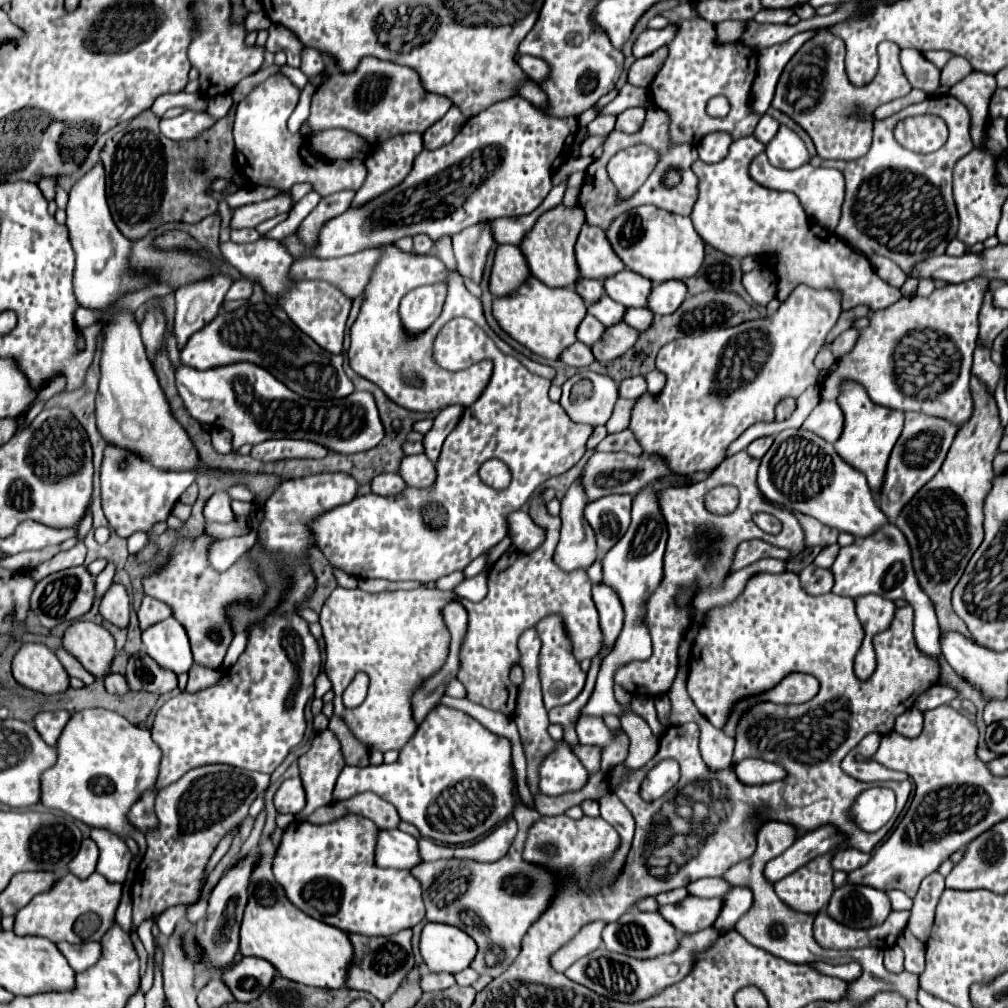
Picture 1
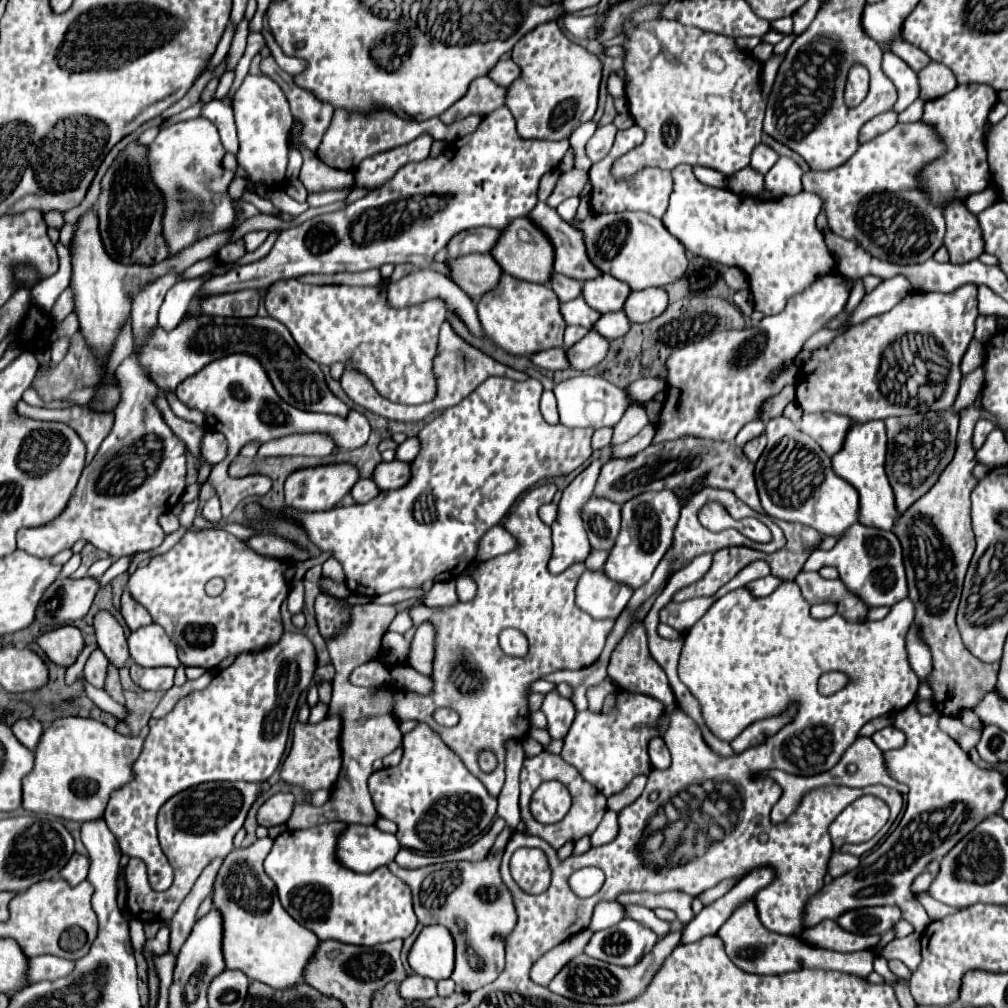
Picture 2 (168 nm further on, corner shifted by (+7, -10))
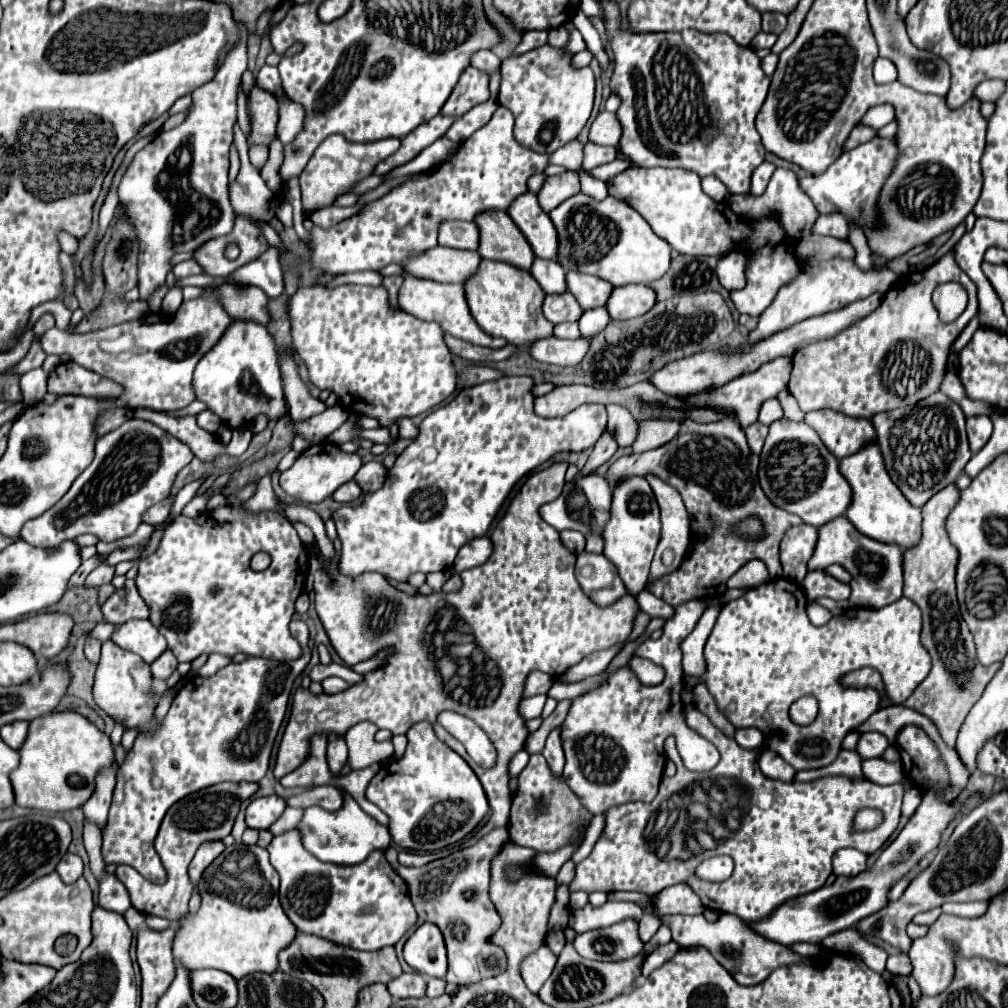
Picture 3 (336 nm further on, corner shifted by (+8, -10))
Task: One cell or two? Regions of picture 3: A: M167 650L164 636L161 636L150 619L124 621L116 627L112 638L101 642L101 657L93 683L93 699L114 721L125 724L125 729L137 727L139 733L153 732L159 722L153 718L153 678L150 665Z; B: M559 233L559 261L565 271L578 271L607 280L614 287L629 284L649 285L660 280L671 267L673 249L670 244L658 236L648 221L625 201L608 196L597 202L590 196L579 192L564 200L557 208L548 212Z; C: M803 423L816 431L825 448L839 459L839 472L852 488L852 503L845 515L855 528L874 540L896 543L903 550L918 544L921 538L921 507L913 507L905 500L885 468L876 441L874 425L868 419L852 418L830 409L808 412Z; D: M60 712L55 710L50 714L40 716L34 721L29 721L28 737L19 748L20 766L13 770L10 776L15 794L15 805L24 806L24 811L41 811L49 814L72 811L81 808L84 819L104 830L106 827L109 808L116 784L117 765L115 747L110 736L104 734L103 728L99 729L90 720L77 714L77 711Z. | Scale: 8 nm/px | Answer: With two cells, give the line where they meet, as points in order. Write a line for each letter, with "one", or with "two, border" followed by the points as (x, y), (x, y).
A: two, border (110, 639), (122, 648), (137, 654), (149, 665)
B: one
C: two, border (875, 440), (865, 443), (855, 452), (839, 459)
D: two, border (116, 765), (114, 764), (109, 769), (102, 770), (98, 774), (91, 796), (81, 807)

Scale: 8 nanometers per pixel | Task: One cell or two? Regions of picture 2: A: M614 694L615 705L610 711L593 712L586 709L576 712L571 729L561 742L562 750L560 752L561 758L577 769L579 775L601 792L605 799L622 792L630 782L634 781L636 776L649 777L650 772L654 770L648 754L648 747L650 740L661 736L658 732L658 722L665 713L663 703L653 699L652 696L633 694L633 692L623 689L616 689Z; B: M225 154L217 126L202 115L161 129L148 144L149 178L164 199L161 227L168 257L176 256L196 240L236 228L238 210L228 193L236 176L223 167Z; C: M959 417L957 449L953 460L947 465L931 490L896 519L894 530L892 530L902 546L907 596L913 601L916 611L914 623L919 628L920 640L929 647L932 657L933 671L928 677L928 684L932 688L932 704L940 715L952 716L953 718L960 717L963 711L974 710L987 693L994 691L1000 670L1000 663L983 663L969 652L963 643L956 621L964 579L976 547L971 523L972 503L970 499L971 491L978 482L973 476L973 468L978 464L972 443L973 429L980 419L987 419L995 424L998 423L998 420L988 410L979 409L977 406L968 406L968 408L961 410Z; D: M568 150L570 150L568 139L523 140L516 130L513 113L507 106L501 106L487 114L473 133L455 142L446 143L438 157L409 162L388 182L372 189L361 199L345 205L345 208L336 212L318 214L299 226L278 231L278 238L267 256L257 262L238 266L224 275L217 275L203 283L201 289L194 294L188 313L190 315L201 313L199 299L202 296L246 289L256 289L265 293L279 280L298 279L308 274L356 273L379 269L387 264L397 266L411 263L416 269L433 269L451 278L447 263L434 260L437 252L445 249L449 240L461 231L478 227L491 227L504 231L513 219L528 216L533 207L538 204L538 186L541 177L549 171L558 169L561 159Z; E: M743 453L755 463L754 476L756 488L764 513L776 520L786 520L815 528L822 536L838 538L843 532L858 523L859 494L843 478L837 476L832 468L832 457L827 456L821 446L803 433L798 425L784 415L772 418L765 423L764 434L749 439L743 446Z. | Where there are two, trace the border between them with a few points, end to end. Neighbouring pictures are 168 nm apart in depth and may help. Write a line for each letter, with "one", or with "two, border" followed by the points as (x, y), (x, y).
A: one
B: one
C: one
D: one
E: two, border (764, 434), (765, 445), (756, 463)

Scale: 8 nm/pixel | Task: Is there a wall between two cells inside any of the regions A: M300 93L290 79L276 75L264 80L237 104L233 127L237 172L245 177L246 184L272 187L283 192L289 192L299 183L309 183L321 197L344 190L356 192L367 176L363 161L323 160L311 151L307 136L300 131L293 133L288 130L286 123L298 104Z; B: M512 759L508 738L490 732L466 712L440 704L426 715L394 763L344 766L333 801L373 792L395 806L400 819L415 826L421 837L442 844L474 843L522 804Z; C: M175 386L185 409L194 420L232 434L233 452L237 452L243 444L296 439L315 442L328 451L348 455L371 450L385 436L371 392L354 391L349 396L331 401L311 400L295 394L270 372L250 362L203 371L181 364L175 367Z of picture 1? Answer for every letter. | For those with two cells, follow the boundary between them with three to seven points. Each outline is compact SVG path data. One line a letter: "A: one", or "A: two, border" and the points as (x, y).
A: one
B: one
C: one

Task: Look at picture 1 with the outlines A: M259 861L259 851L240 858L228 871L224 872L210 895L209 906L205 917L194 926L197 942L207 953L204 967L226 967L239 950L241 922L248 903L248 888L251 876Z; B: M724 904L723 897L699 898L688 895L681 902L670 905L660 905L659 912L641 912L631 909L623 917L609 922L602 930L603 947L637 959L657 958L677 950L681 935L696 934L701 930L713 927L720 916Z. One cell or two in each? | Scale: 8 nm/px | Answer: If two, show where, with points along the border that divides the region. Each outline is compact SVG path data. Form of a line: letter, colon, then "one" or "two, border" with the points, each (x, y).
A: one
B: two, border (659, 912), (670, 923), (681, 934)

